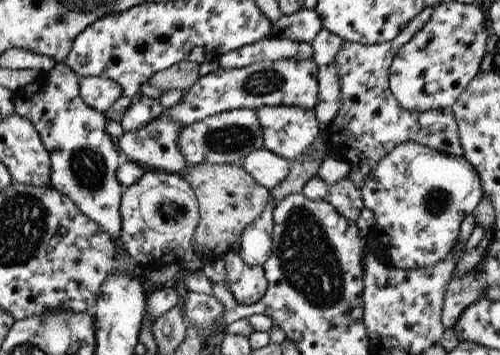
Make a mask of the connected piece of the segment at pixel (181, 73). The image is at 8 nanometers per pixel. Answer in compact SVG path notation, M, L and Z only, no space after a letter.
M182 61L168 69L156 71L146 83L163 91L177 88L187 91L200 77L198 68L198 65L193 62Z

